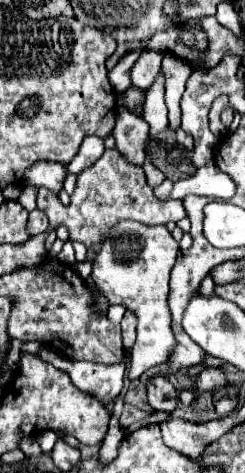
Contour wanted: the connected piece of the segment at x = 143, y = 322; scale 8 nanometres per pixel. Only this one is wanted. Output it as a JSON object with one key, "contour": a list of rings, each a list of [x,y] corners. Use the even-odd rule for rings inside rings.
{"contour":[[[119,221],[109,231],[109,235],[103,241],[101,251],[97,253],[97,259],[93,263],[91,279],[97,283],[99,293],[107,295],[111,305],[119,303],[119,305],[127,307],[129,311],[133,311],[137,317],[137,341],[131,349],[129,381],[139,379],[149,367],[165,363],[165,359],[169,359],[169,355],[171,355],[171,349],[175,347],[173,335],[171,335],[171,311],[167,305],[167,297],[169,297],[169,275],[171,275],[171,269],[175,265],[177,251],[179,251],[179,245],[165,225],[149,227],[149,225],[143,225],[137,221]]]}

